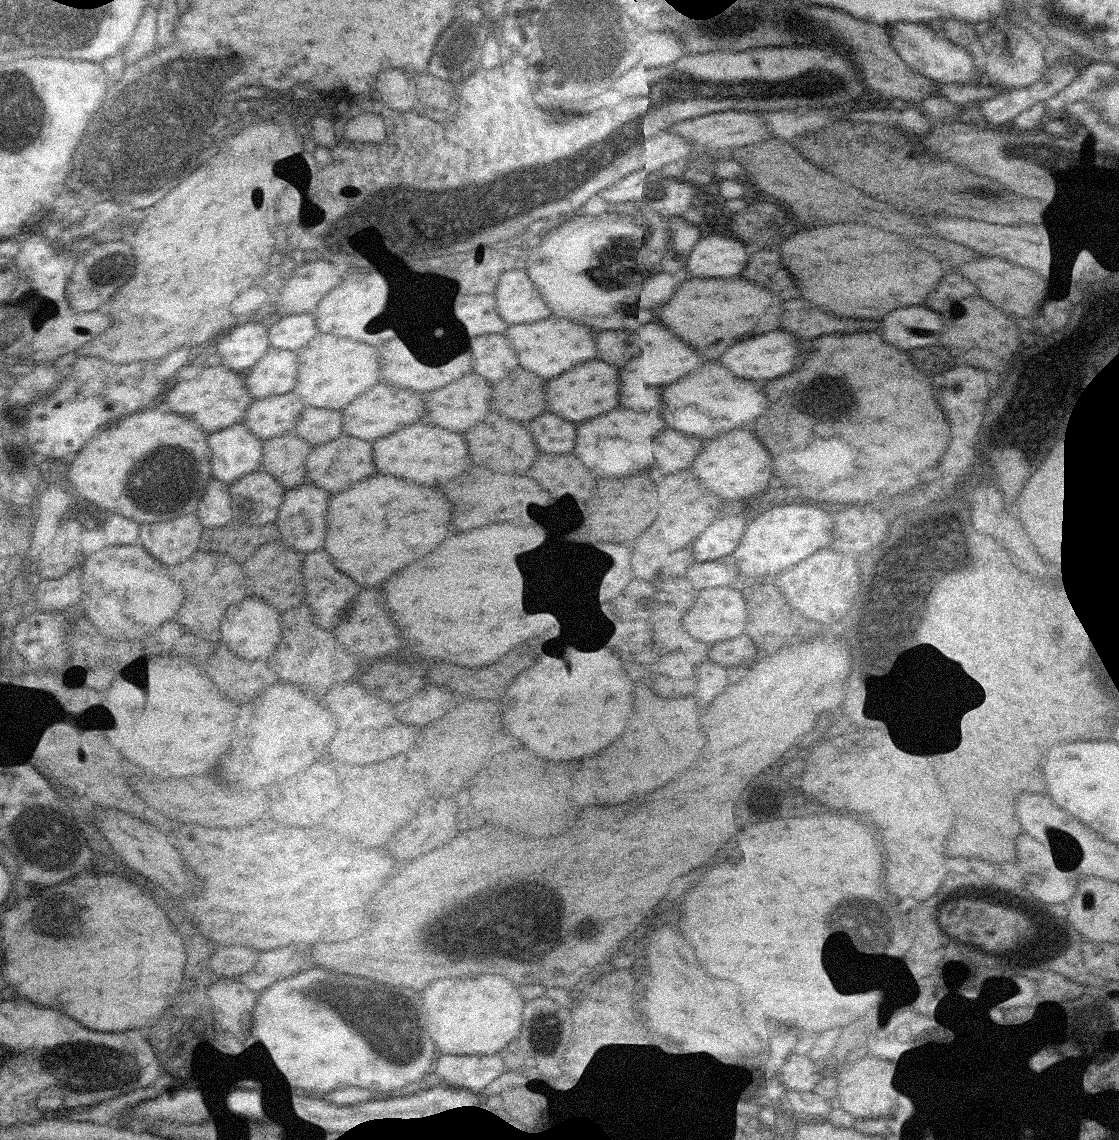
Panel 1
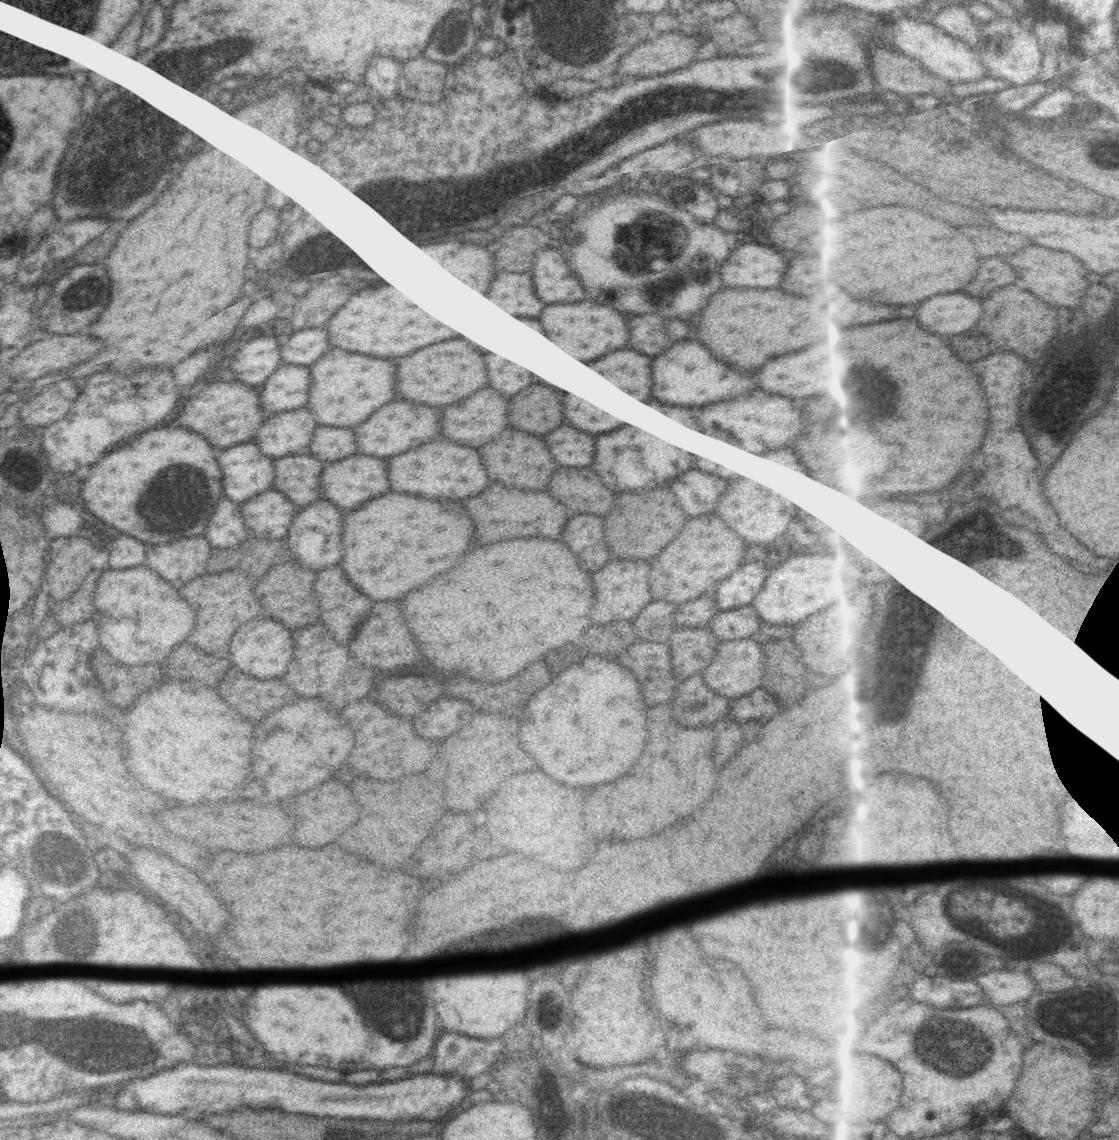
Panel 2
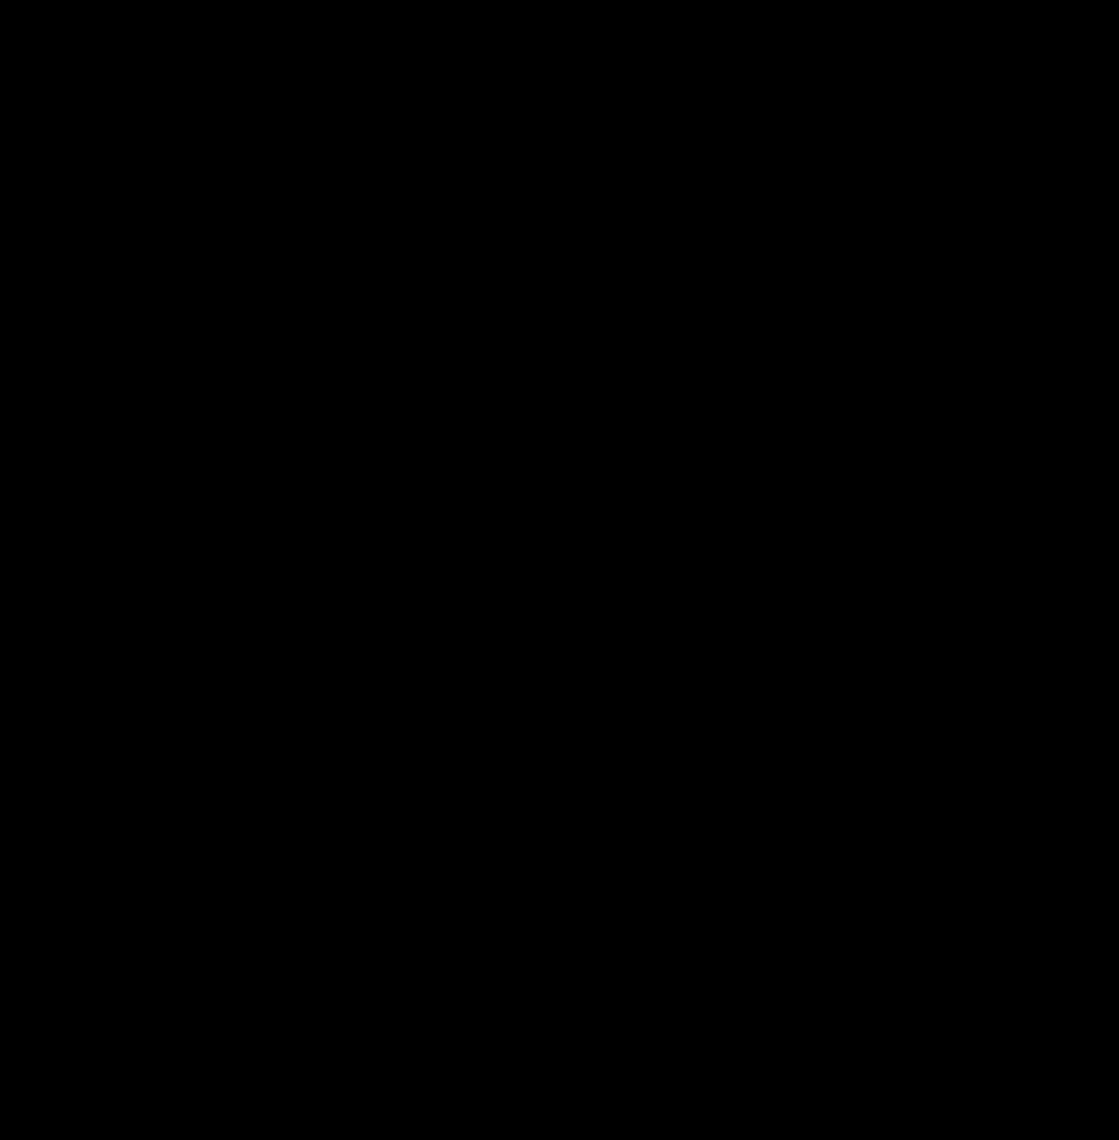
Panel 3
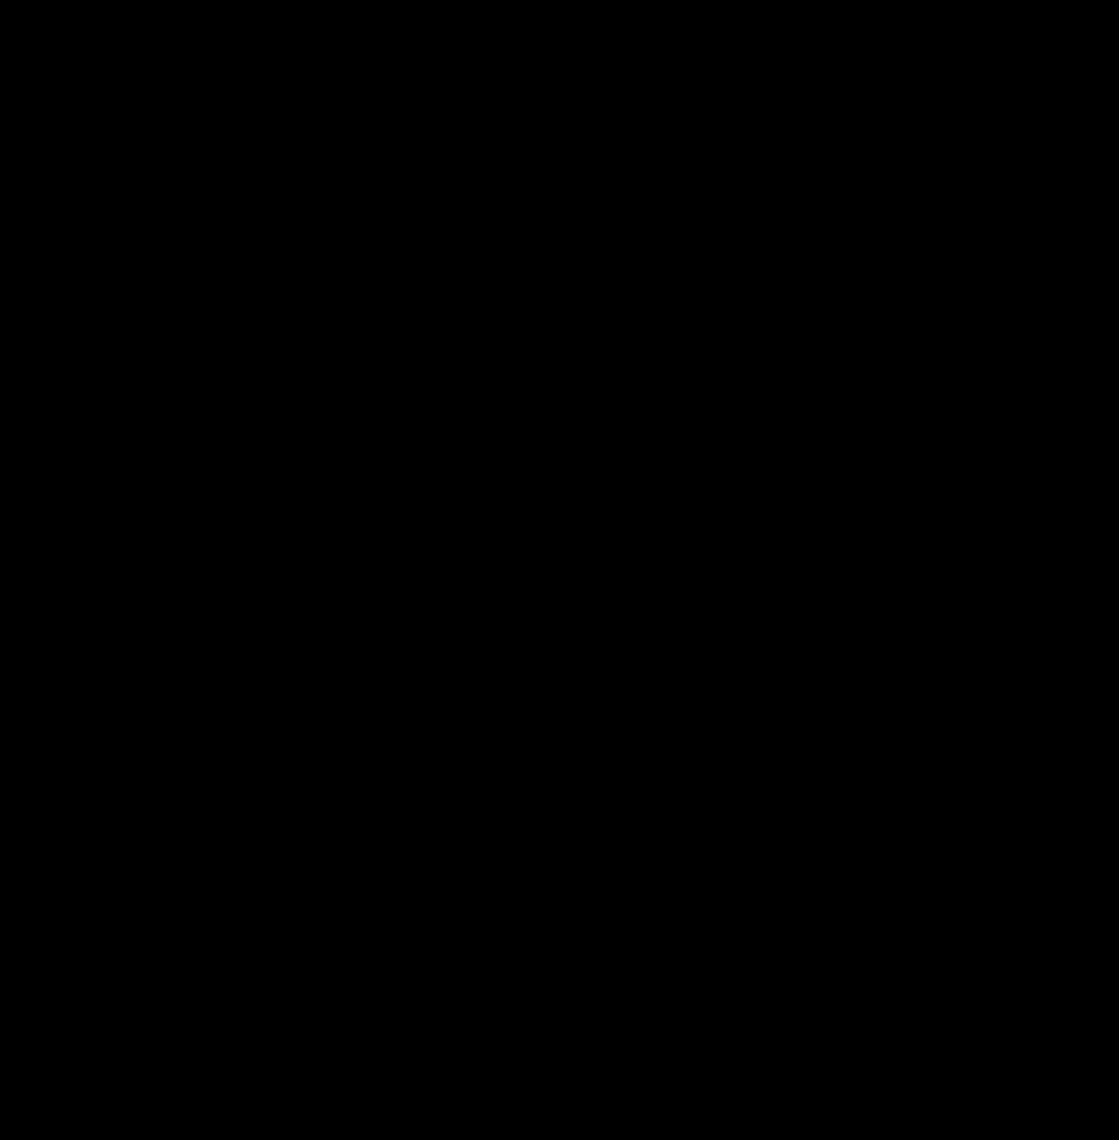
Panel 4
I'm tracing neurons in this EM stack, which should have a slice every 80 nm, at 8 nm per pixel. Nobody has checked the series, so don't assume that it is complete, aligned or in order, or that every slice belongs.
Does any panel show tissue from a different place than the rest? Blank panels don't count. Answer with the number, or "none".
none

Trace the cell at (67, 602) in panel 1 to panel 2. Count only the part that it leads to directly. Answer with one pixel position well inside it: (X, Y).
(79, 608)

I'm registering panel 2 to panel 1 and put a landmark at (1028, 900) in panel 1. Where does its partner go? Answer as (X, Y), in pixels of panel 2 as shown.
(1031, 890)

